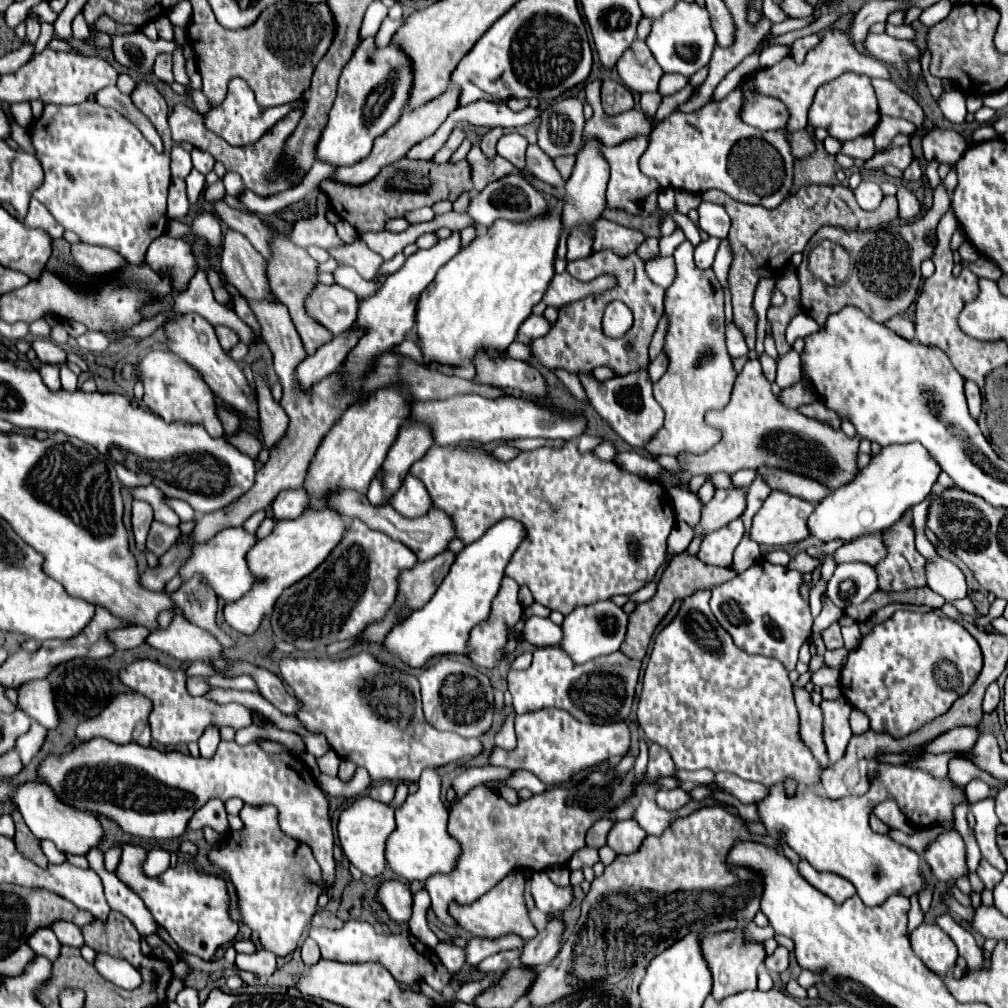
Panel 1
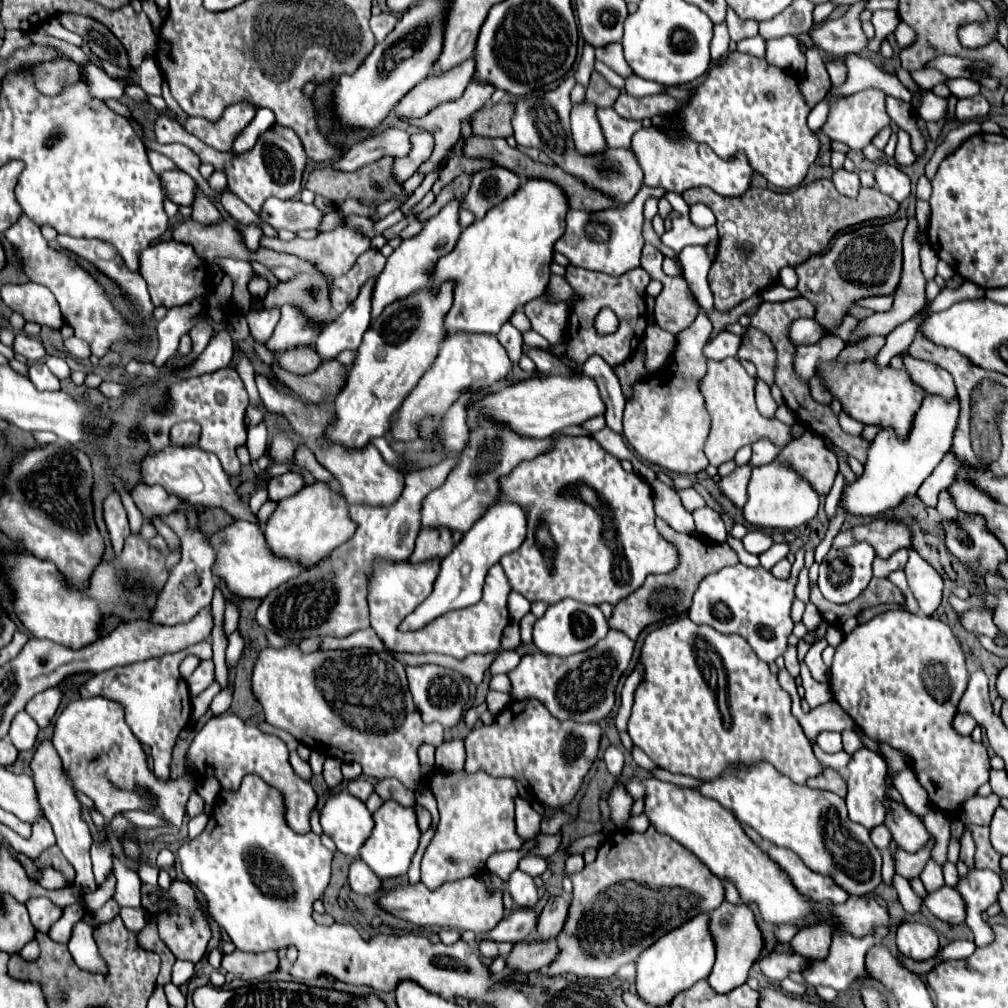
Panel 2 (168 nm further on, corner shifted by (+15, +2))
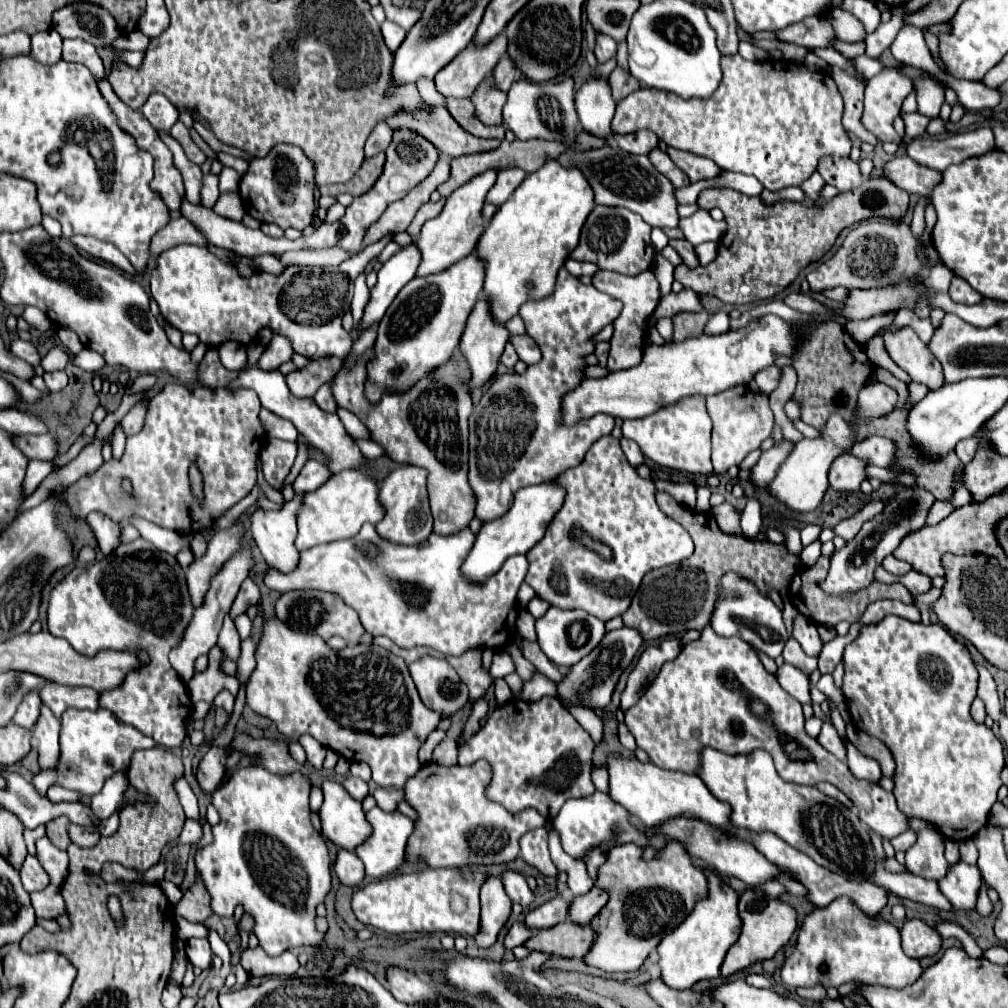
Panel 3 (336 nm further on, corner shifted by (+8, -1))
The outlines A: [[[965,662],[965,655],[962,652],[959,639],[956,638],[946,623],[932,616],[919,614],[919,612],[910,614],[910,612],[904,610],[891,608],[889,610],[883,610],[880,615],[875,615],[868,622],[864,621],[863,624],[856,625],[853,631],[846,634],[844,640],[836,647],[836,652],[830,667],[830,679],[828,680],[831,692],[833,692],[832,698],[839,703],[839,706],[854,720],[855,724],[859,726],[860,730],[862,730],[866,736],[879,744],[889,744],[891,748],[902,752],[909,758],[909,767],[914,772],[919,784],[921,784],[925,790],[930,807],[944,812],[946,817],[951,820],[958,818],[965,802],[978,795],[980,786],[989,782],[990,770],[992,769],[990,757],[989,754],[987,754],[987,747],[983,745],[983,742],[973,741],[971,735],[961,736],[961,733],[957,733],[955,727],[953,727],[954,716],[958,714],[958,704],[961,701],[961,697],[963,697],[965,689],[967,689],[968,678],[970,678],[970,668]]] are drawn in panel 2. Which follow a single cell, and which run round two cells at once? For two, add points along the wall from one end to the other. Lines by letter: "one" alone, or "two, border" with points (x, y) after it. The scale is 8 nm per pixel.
A: one

